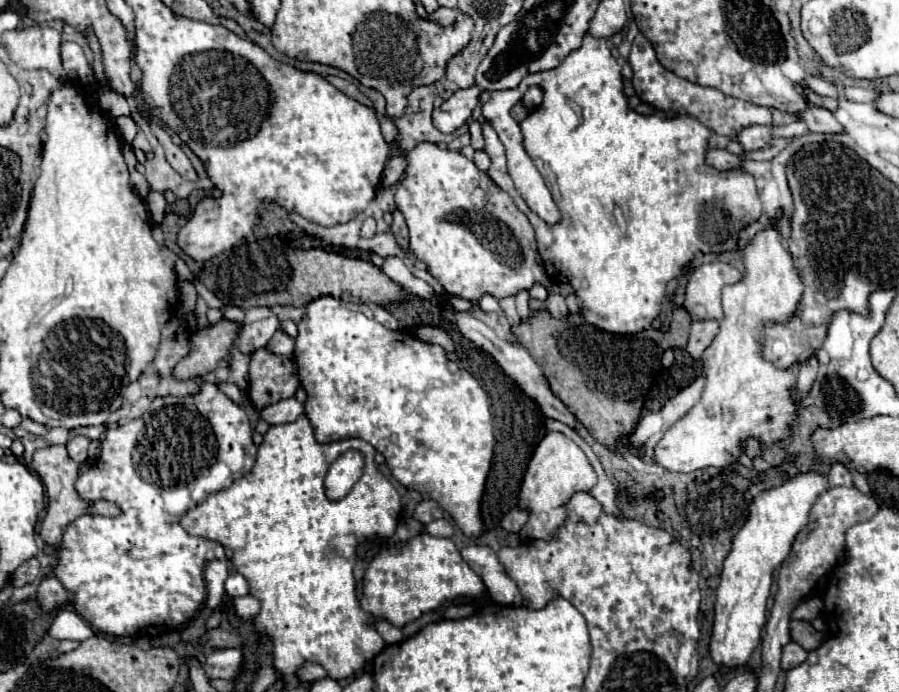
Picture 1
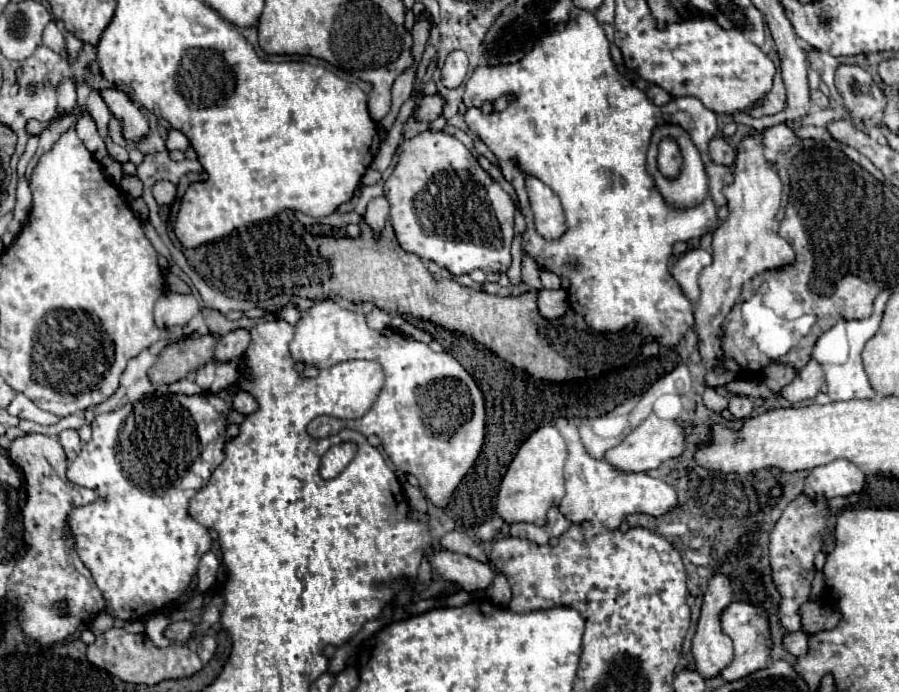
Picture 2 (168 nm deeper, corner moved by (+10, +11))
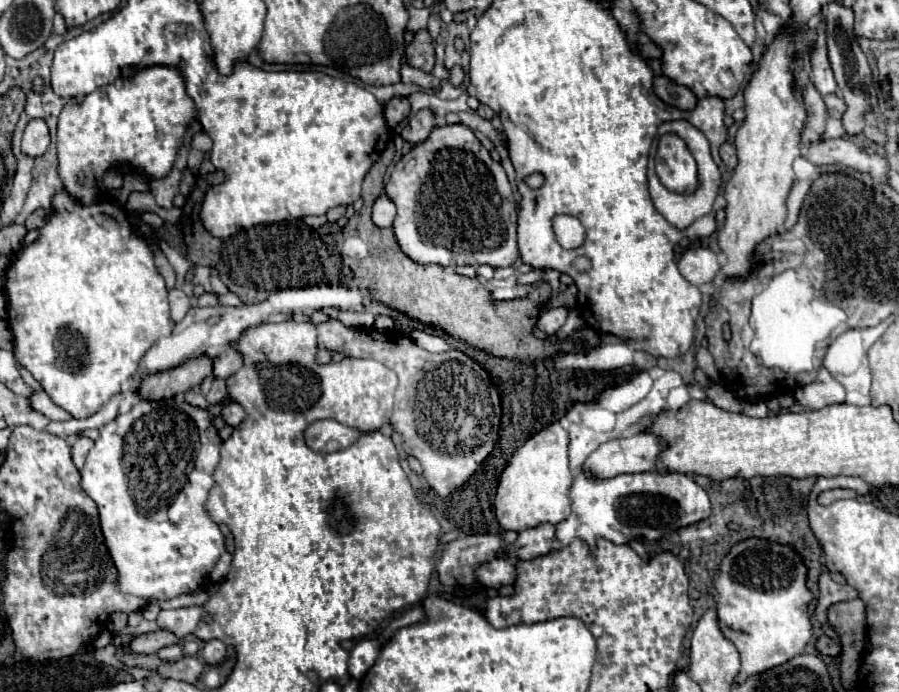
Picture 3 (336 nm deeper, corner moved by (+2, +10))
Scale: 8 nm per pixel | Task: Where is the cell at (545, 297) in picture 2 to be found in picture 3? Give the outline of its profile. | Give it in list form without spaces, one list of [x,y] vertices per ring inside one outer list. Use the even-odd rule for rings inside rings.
[[[553,308],[553,310],[547,310],[547,312],[543,312],[543,314],[539,316],[537,328],[543,330],[549,338],[553,338],[553,336],[559,332],[559,328],[565,324],[567,314],[569,314],[567,308]]]

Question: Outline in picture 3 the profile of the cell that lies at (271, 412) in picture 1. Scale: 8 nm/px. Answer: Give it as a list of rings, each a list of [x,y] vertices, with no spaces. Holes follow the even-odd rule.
[[[225,402],[223,410],[221,410],[221,418],[225,420],[225,424],[229,424],[229,426],[237,426],[237,424],[241,424],[241,420],[245,418],[245,410],[243,410],[239,404]]]

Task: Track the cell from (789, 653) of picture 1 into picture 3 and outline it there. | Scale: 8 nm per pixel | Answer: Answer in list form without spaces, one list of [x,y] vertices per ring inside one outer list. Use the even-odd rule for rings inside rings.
[[[821,636],[819,640],[817,640],[817,650],[819,650],[819,654],[823,654],[823,656],[839,656],[841,654],[841,644],[837,644],[835,640],[831,640],[829,636]]]

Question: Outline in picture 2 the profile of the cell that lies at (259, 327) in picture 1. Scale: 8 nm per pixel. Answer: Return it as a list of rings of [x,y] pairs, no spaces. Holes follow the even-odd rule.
[[[235,329],[221,337],[215,347],[215,357],[221,361],[237,361],[251,343],[251,333],[247,329]]]

